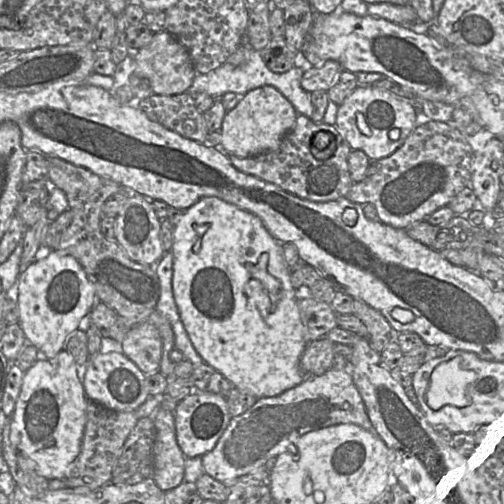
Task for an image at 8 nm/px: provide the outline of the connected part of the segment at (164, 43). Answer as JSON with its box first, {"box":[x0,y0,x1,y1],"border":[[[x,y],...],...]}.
{"box":[134,30,196,95],"border":[[[166,30],[153,34],[144,47],[134,56],[135,73],[145,78],[157,95],[177,95],[187,92],[196,75],[196,70],[186,48]]]}

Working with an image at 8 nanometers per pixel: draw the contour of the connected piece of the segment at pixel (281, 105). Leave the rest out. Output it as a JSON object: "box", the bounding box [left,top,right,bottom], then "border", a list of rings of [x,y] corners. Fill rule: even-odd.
{"box":[220,86,296,158],"border":[[[273,86],[255,88],[241,96],[238,104],[225,113],[220,148],[227,155],[240,158],[276,150],[296,122],[293,105]]]}

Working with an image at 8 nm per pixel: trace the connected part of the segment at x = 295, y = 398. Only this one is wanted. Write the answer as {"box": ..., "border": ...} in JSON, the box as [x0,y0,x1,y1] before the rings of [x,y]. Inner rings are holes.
{"box":[202,368,373,489],"border":[[[331,368],[319,376],[306,376],[301,384],[278,396],[258,398],[246,412],[232,417],[215,447],[202,456],[204,473],[230,489],[244,476],[267,470],[267,461],[288,450],[300,436],[350,423],[373,430],[350,372]]]}

